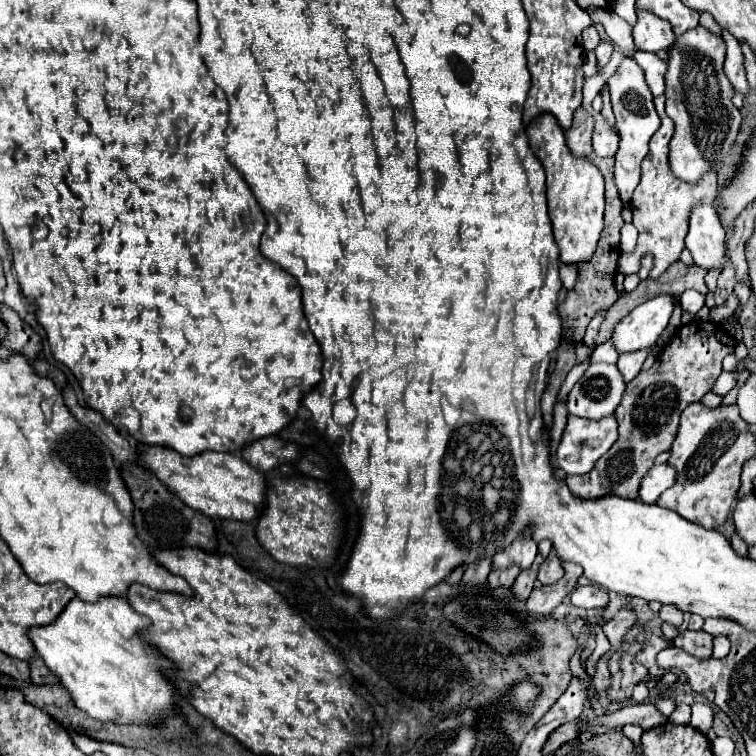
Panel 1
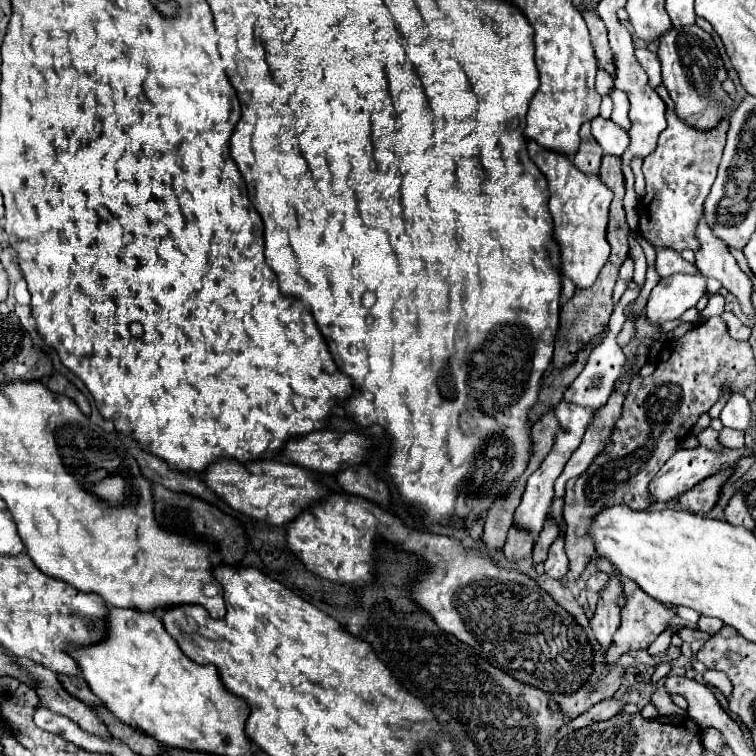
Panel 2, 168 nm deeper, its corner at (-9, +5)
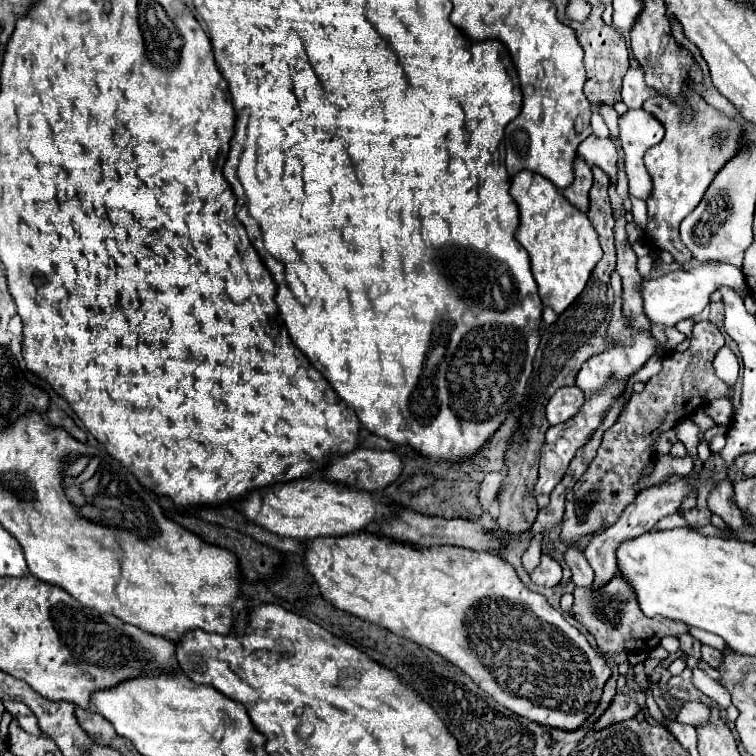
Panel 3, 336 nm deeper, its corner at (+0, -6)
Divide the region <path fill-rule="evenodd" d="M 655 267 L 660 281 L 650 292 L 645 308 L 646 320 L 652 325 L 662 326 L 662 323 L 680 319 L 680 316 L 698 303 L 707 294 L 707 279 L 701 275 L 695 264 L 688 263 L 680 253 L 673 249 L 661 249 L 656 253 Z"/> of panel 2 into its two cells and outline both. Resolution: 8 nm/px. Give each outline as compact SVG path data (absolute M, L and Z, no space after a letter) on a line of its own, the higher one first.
M661 249L656 253L656 263L653 266L660 278L676 273L699 274L695 264L688 263L680 253L673 249Z
M676 273L660 278L650 292L645 308L646 320L652 325L680 319L680 316L707 294L707 279L699 274Z

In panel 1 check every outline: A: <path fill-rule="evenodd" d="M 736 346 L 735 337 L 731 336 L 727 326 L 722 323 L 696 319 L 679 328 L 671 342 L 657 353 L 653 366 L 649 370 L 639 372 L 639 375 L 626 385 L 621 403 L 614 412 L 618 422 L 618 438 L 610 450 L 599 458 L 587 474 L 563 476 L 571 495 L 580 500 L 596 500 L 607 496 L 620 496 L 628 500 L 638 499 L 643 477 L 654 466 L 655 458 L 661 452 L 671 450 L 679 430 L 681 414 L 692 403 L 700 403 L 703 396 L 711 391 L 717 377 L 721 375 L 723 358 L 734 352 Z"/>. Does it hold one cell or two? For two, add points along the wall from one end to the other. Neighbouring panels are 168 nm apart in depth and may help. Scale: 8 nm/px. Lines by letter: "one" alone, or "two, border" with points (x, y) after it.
A: one

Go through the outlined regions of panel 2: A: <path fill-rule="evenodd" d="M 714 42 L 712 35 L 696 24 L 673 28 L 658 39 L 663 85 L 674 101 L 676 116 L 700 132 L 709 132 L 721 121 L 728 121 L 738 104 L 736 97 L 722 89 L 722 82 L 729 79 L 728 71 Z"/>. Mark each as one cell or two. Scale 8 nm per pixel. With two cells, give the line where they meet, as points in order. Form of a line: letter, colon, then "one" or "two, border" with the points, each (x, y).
A: one

